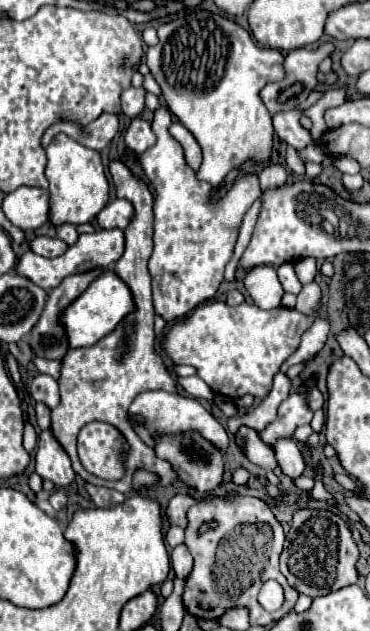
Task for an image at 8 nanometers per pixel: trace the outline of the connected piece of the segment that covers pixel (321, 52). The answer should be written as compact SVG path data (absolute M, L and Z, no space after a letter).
M332 42L320 44L316 50L296 48L284 60L284 78L280 82L268 82L260 96L270 114L280 110L292 110L302 104L312 90L318 88L318 64L334 52Z

